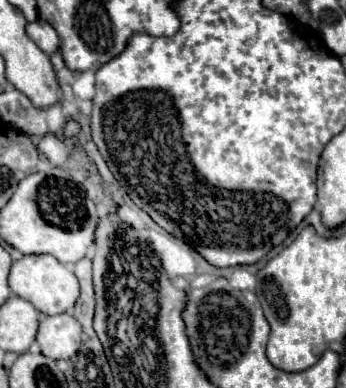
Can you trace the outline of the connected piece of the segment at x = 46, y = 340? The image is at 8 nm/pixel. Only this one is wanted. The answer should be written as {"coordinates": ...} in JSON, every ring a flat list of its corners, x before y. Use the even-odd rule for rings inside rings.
{"coordinates":[[68,313,54,317,40,317,36,341,42,353,48,355,50,359,70,359,80,349,82,327]]}

